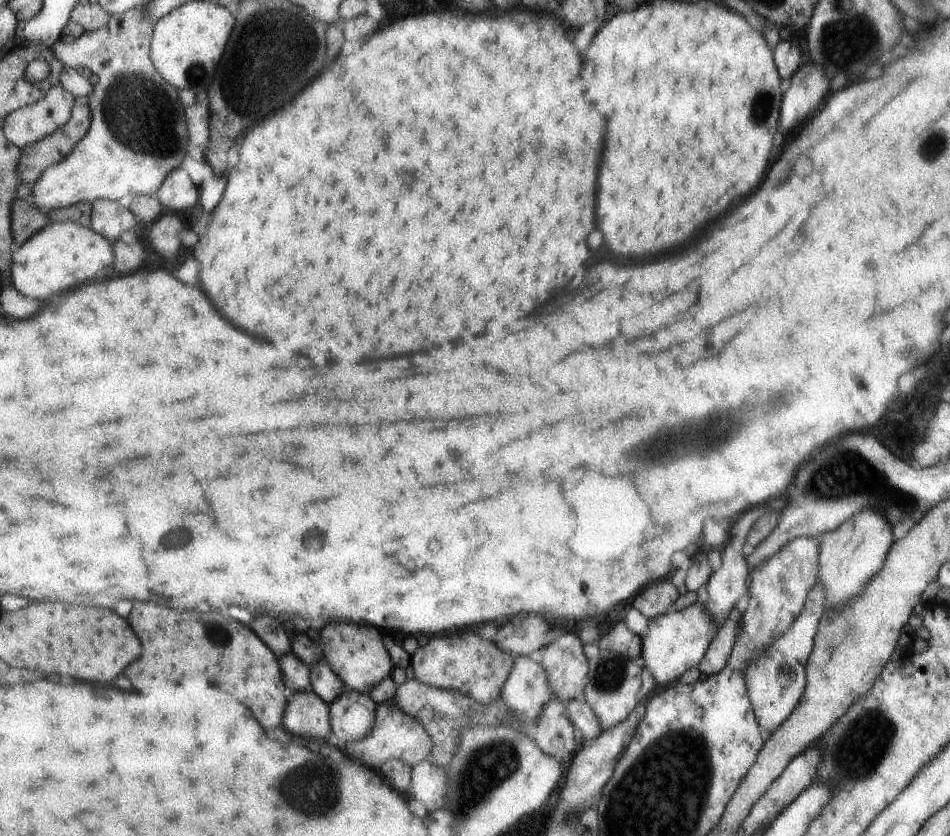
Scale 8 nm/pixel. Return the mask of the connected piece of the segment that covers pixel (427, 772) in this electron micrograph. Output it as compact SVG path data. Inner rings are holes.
M425 760L413 768L413 782L409 786L407 796L409 800L425 806L425 810L431 816L435 810L443 810L449 802L447 782L449 782L447 770L443 772L441 768Z

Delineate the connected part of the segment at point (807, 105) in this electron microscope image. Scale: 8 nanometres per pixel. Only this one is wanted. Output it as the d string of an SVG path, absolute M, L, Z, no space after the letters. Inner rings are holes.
M809 62L801 64L801 68L791 76L791 84L783 94L783 108L779 114L779 122L783 132L793 136L793 130L799 126L803 118L807 118L823 100L829 76L821 68L821 64Z

